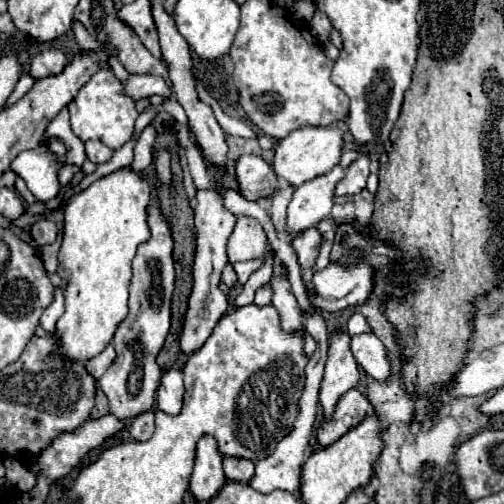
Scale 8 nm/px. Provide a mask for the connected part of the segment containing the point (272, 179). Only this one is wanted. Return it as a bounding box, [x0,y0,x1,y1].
[236,155,276,201]

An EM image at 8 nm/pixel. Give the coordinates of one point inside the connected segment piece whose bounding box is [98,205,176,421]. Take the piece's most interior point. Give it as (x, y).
(130, 383)

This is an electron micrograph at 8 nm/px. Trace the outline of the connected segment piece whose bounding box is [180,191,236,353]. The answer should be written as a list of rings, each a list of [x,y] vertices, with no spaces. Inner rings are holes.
[[[198,191],[196,197],[198,197],[198,205],[194,209],[194,223],[198,233],[196,237],[198,245],[196,245],[196,261],[194,261],[194,287],[188,299],[188,311],[186,311],[186,319],[184,319],[184,327],[180,335],[180,349],[184,353],[198,351],[206,343],[208,335],[212,333],[220,317],[228,311],[226,295],[218,289],[218,283],[220,283],[222,269],[228,263],[226,243],[236,223],[236,217],[224,209],[222,199],[216,191]]]

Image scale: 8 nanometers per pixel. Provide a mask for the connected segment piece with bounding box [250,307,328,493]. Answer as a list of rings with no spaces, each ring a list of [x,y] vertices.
[[[312,307],[310,313],[304,315],[304,327],[306,331],[316,339],[318,347],[314,351],[314,355],[310,357],[308,365],[306,365],[306,383],[304,383],[304,391],[298,403],[298,417],[296,423],[292,427],[292,431],[278,441],[276,451],[272,451],[272,455],[268,455],[266,459],[260,459],[256,463],[256,475],[250,481],[250,485],[260,491],[260,493],[272,493],[276,489],[284,489],[294,493],[300,487],[300,475],[302,475],[302,465],[306,461],[306,449],[310,451],[310,435],[314,429],[314,419],[316,419],[316,411],[318,411],[318,389],[320,389],[320,381],[322,381],[322,373],[324,373],[324,363],[326,363],[326,351],[328,351],[328,335],[326,335],[326,323],[322,317],[322,311],[316,311],[316,307]]]

